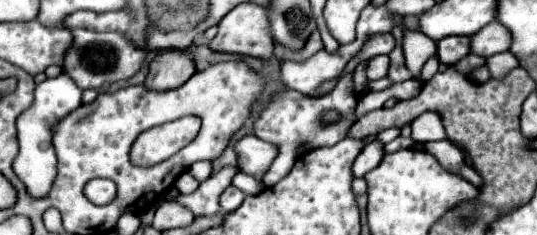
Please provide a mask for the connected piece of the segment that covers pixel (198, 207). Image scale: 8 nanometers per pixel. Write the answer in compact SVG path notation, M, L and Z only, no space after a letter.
M224 167L220 173L208 177L204 183L200 183L200 187L194 193L188 193L188 195L178 193L176 197L172 197L172 201L178 201L180 205L186 205L196 217L218 213L220 211L218 197L230 185L236 171L238 169L234 169L234 167Z

